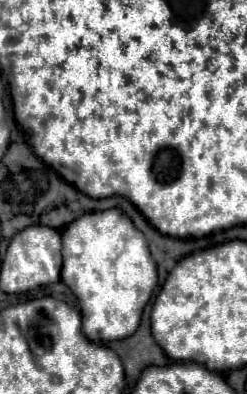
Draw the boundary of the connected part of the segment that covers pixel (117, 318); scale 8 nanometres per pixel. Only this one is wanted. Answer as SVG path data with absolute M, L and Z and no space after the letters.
M119 209L85 213L63 231L61 279L77 295L83 333L95 343L131 337L159 281L143 233Z

